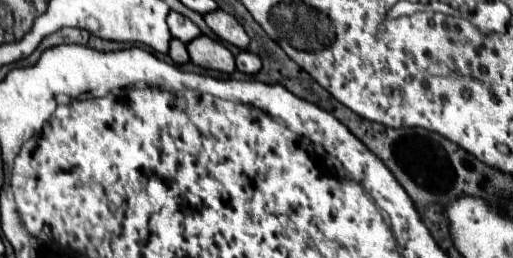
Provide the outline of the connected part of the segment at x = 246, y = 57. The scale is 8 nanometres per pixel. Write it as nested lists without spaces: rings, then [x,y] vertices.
[[[240,51],[240,55],[236,57],[236,67],[238,71],[246,73],[246,75],[254,75],[260,71],[262,63],[260,63],[260,57],[250,53],[250,51]]]

